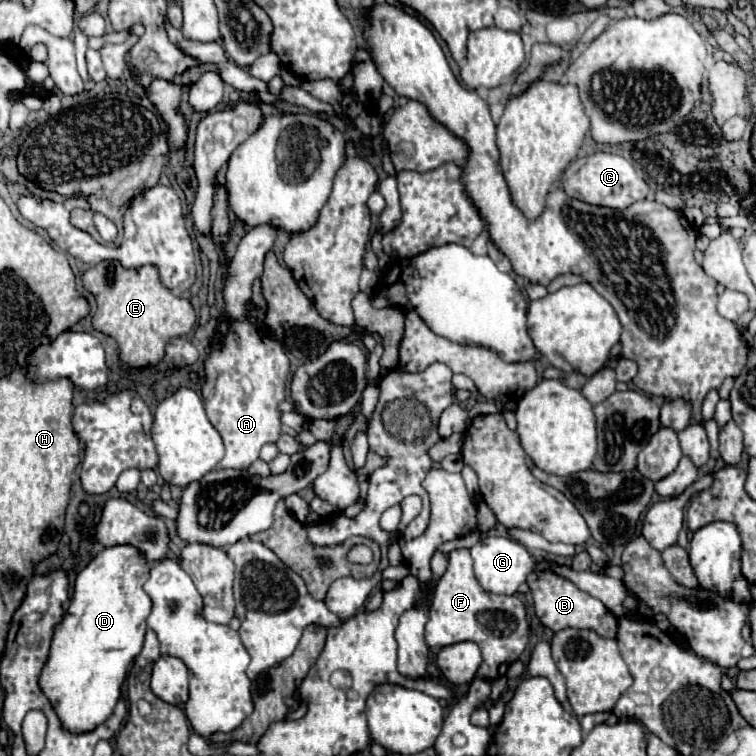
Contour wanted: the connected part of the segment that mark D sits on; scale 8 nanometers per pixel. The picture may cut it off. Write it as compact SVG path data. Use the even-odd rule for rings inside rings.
M111 546L103 548L75 578L71 604L63 614L63 620L55 626L51 648L39 676L39 688L51 700L63 728L67 732L91 732L99 724L107 722L115 704L121 698L121 684L127 676L129 666L141 652L145 636L145 620L151 612L151 598L145 594L143 584L149 578L149 566L143 554L133 546Z

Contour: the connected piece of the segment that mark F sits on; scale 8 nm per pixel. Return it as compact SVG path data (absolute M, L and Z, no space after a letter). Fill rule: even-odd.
M467 548L451 550L447 558L449 566L437 582L429 604L425 642L431 648L443 648L465 640L475 642L483 652L479 676L485 680L495 680L507 672L509 664L515 662L527 646L529 622L525 606L517 596L497 596L485 592L473 576L473 560Z

